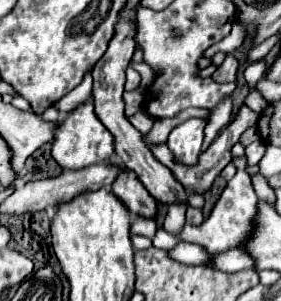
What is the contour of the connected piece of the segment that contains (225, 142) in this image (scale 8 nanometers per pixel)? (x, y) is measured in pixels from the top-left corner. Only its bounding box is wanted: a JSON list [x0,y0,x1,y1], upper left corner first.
[149,107,257,195]

